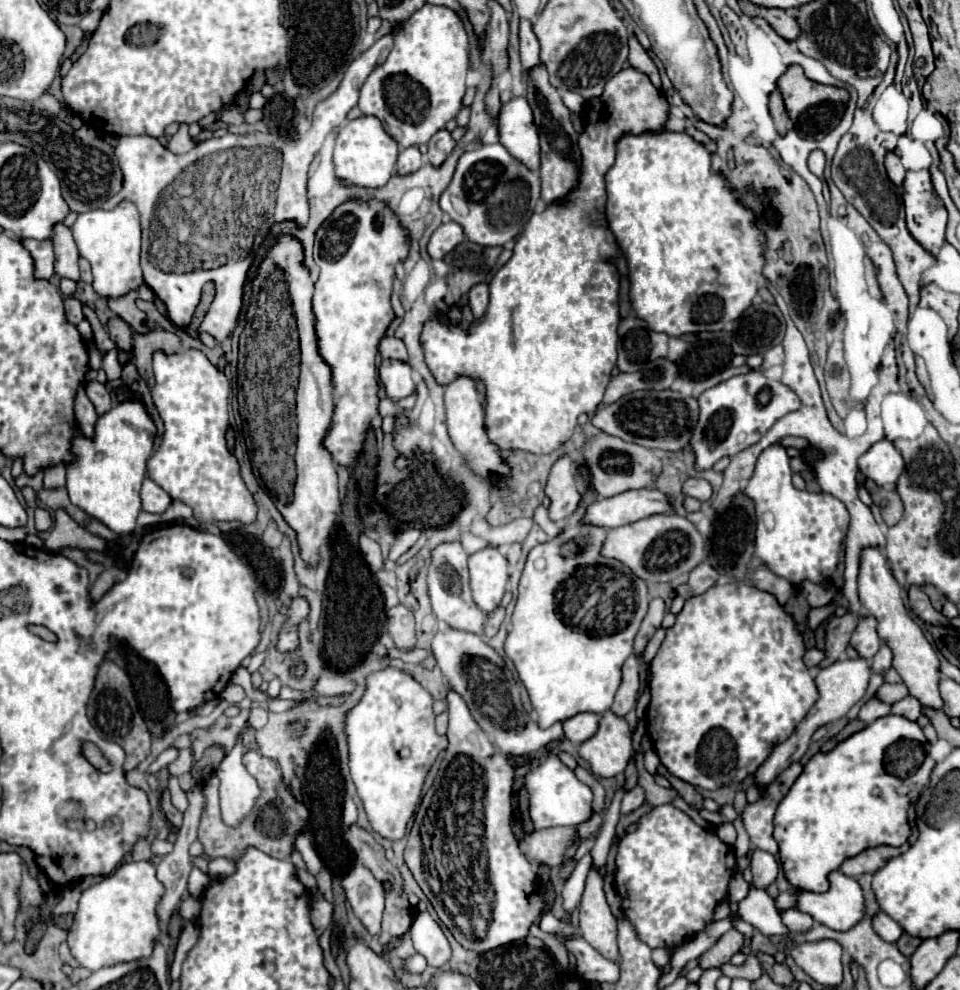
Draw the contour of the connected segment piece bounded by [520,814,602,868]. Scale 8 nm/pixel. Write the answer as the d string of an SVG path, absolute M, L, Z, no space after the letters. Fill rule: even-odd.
M594 814L592 820L580 824L578 828L546 828L546 830L534 830L520 842L520 850L524 852L526 860L530 864L546 864L550 868L560 866L564 850L570 846L574 838L586 840L590 834L600 832L602 816Z

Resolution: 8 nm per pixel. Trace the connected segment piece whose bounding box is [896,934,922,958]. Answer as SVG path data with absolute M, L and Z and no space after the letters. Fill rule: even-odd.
M902 934L900 936L900 940L896 942L896 946L898 946L898 950L906 956L906 958L910 958L912 956L912 952L918 948L918 944L920 944L922 940L920 938L914 938L914 936L908 936L908 934Z

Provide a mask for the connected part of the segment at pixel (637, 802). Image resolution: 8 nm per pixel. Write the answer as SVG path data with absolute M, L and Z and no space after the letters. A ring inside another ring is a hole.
M636 786L636 788L632 788L632 790L628 790L628 792L624 794L620 812L622 812L622 814L630 814L630 812L636 810L638 806L642 806L642 802L644 802L644 790L642 790L640 786Z

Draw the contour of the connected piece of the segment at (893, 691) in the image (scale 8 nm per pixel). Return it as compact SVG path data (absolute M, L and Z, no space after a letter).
M900 682L900 684L882 684L876 692L878 700L884 700L886 704L894 704L900 698L908 696L908 688Z

